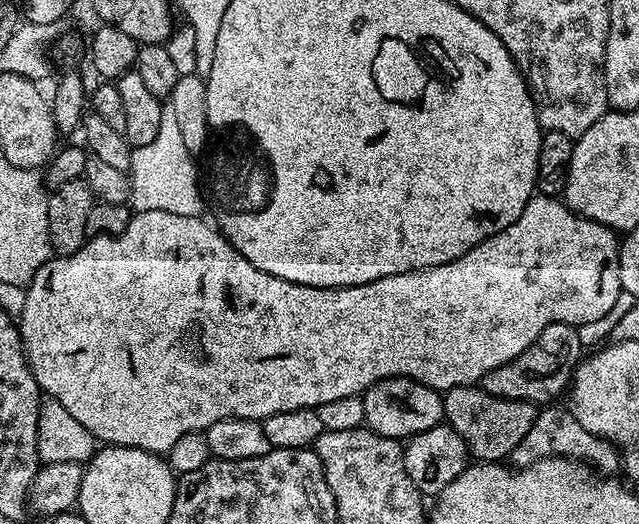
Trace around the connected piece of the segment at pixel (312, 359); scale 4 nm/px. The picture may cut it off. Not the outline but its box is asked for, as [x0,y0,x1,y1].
[18,194,621,454]

